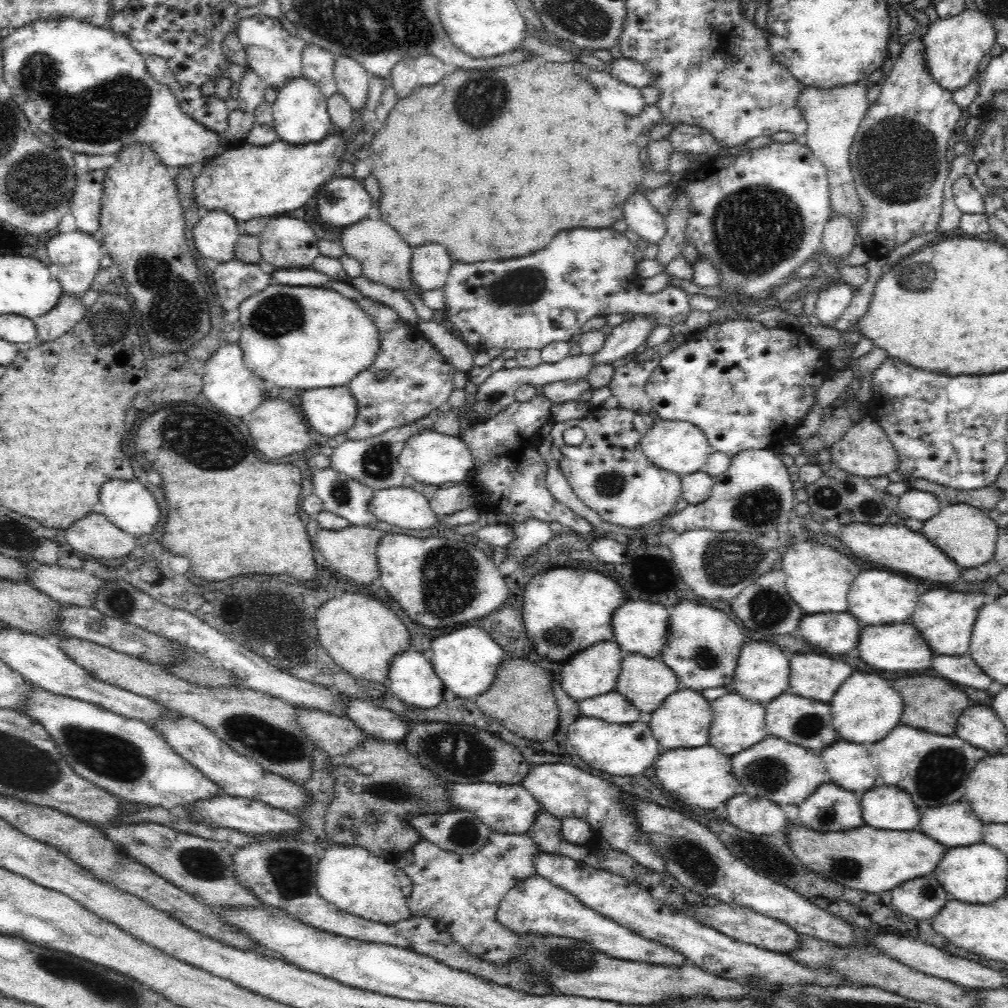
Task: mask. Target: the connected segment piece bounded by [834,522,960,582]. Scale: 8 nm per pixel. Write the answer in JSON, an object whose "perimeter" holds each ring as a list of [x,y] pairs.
{"perimeter":[[[852,522],[846,525],[834,524],[839,528],[838,539],[850,552],[866,562],[884,564],[890,570],[900,570],[916,578],[928,578],[932,582],[954,582],[960,578],[960,569],[954,561],[949,560],[922,533],[908,530],[902,524],[884,524],[880,526]]]}

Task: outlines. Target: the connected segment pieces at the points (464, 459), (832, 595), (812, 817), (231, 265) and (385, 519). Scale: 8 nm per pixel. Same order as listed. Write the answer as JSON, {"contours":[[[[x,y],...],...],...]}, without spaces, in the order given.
{"contours":[[[[432,430],[422,431],[408,438],[398,457],[398,465],[405,469],[408,480],[422,482],[425,486],[432,485],[437,489],[464,483],[468,472],[475,466],[475,460],[466,443],[458,436],[444,435]]],[[[804,542],[790,546],[782,562],[782,570],[786,575],[785,587],[806,615],[846,612],[847,594],[860,570],[844,554],[830,546]]],[[[826,782],[820,784],[808,798],[804,798],[799,806],[799,816],[802,824],[810,830],[818,832],[838,832],[857,827],[863,822],[860,795],[850,790],[842,790],[836,784]]],[[[232,259],[220,263],[213,271],[212,280],[218,290],[222,308],[226,311],[238,308],[242,300],[272,284],[272,277],[262,270],[259,263]]],[[[407,484],[374,492],[368,509],[377,525],[386,529],[426,530],[439,524],[426,498]]]]}

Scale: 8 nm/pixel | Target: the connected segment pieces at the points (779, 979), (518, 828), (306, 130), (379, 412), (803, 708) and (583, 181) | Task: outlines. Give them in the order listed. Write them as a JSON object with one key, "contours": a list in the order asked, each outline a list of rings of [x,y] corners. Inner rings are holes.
{"contours":[[[[546,852],[534,854],[532,867],[538,876],[547,878],[558,888],[572,893],[584,906],[642,935],[642,938],[680,952],[685,956],[687,964],[699,967],[716,977],[734,981],[754,977],[766,979],[768,983],[774,985],[790,986],[816,983],[822,987],[828,987],[846,984],[845,980],[837,978],[830,970],[809,970],[784,953],[776,953],[734,940],[714,930],[714,927],[690,919],[682,911],[676,910],[676,907],[661,903],[652,897],[642,890],[640,885],[610,871],[588,866],[561,854]]],[[[452,783],[447,784],[446,797],[452,807],[475,814],[493,832],[524,835],[542,808],[530,792],[520,784],[502,785],[501,783]]],[[[299,77],[277,89],[276,100],[271,105],[273,114],[271,126],[283,142],[292,146],[304,146],[321,142],[325,138],[326,130],[331,124],[327,111],[327,98],[310,80]]],[[[332,280],[322,288],[335,290],[358,303],[358,307],[372,319],[380,335],[380,346],[370,366],[358,372],[347,384],[356,401],[356,418],[343,438],[362,440],[378,436],[390,428],[429,416],[447,402],[454,389],[452,377],[456,369],[430,344],[416,325],[406,324],[393,308],[366,298],[347,282]]],[[[788,690],[778,694],[774,700],[770,700],[764,706],[766,734],[772,734],[772,737],[776,736],[789,743],[803,746],[818,756],[824,748],[840,739],[832,726],[832,715],[828,704],[802,698]]],[[[542,57],[534,59],[538,70],[531,73],[525,66],[513,64],[500,70],[456,70],[448,74],[440,84],[416,88],[410,96],[399,99],[390,110],[386,120],[377,125],[374,139],[370,146],[368,161],[372,164],[372,174],[380,184],[380,202],[376,212],[372,206],[372,215],[394,227],[398,234],[410,247],[424,244],[442,244],[448,250],[452,262],[475,263],[484,261],[500,261],[502,258],[520,258],[522,254],[529,255],[538,252],[546,246],[554,234],[560,230],[570,230],[574,227],[599,229],[610,228],[616,220],[622,218],[624,200],[636,192],[642,185],[642,170],[646,169],[643,152],[638,148],[638,136],[648,128],[640,123],[638,116],[629,117],[624,113],[604,112],[604,105],[592,84],[583,80],[579,74],[571,72],[567,62],[545,61]]]]}

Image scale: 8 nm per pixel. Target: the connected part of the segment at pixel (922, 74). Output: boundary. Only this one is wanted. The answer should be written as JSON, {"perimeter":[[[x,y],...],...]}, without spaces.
{"perimeter":[[[923,29],[916,40],[904,46],[902,56],[894,61],[894,68],[884,82],[880,82],[882,90],[879,97],[868,107],[850,150],[855,185],[860,200],[868,208],[863,212],[863,219],[856,229],[871,259],[888,257],[892,250],[906,244],[914,236],[938,230],[942,216],[942,190],[951,168],[951,163],[946,159],[948,141],[963,110],[952,101],[951,92],[939,86],[926,71],[922,36]]]}

